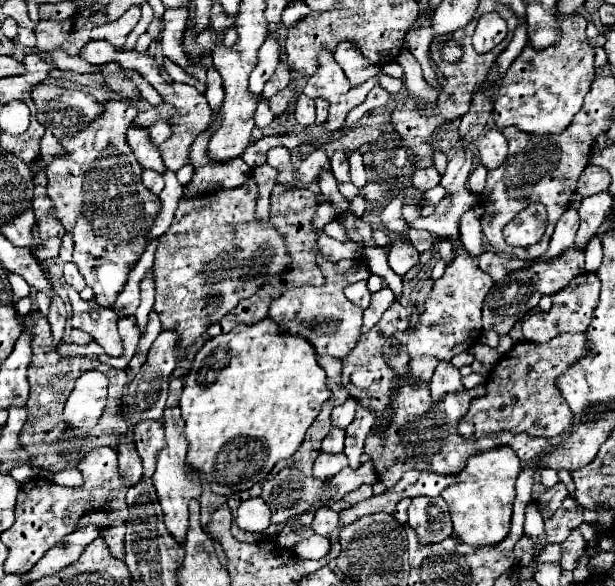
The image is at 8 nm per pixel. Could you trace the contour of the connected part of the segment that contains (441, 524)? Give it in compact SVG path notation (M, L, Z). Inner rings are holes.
M413 497L409 505L409 521L421 543L437 543L453 535L449 507L443 497Z

